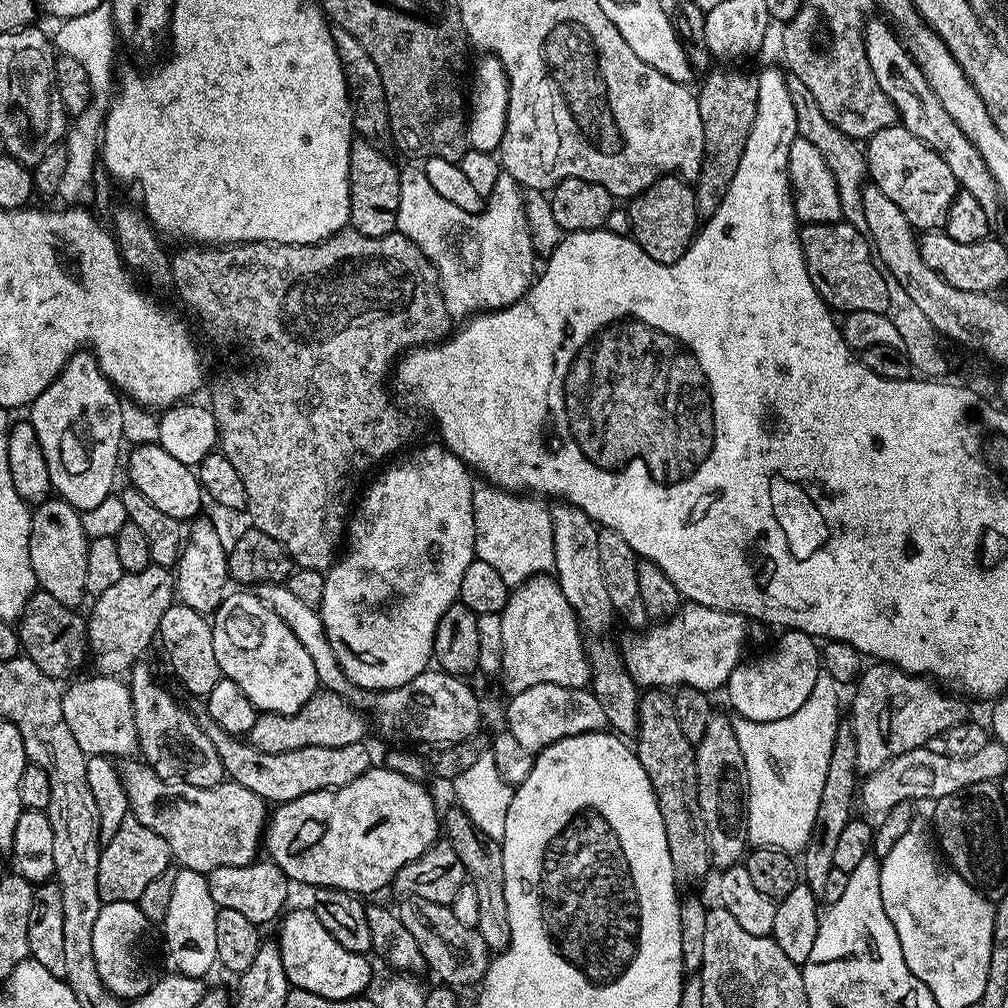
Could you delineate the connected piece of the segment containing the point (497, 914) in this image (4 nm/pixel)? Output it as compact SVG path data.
M452 806L448 813L442 816L442 832L450 846L454 846L454 854L462 858L464 875L467 883L474 886L474 891L478 893L478 922L476 923L476 933L486 942L489 953L495 954L504 952L510 946L510 910L506 906L506 874L502 870L502 847L497 841L487 839L480 835L480 831L470 822L470 818L459 808Z

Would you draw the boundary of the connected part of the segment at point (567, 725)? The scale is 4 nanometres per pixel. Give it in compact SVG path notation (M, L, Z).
M553 684L530 686L530 690L517 692L509 700L512 701L508 704L506 730L514 734L514 738L518 738L518 743L526 746L526 750L533 754L567 736L602 732L608 728L608 719L602 711L602 705L587 687L567 688Z

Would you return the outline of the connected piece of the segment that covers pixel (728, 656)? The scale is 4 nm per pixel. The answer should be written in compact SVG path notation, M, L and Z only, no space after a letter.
M681 603L673 616L645 627L639 634L632 634L624 648L622 644L624 668L644 690L675 690L683 686L715 693L715 688L723 689L727 685L730 674L745 655L747 626L745 617L736 612Z

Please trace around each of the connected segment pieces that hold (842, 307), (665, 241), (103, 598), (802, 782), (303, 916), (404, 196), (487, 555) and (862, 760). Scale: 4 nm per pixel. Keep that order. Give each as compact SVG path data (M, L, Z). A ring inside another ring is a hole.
M847 222L806 224L799 229L799 233L810 282L829 309L840 314L858 310L887 313L890 306L889 277L874 259L874 249L867 235L857 225Z
M676 174L664 176L644 192L631 197L627 204L628 220L632 223L630 235L650 258L654 258L654 262L673 264L686 254L698 231L695 194L689 181L681 180Z
M152 563L146 570L125 572L114 586L95 597L92 613L87 613L88 655L90 664L101 676L119 677L132 665L141 663L160 631L162 614L174 602L174 576L169 569Z
M820 671L818 682L814 682L814 690L810 690L810 698L806 698L806 702L802 702L802 706L798 706L798 710L794 710L794 714L790 714L790 718L778 718L778 722L754 722L753 720L741 720L739 718L732 720L734 734L738 738L738 746L742 746L742 758L746 762L744 777L748 779L748 842L753 849L776 848L778 851L789 854L803 853L806 842L810 838L810 830L814 830L814 818L818 818L818 801L822 798L822 786L826 783L826 766L830 762L830 750L834 746L836 729L842 723L840 696L836 691L838 691L836 680L830 678L830 674Z
M311 907L285 911L284 925L280 928L280 964L284 967L283 979L292 988L301 988L310 994L318 994L331 1000L354 1000L365 995L372 980L372 964L362 952L351 952L334 942L326 926L318 922L318 914Z
M423 167L400 168L396 231L410 238L410 242L414 242L418 250L422 250L422 254L426 254L426 258L435 266L446 310L453 321L462 322L481 312L496 311L513 305L531 289L536 276L536 253L530 238L529 223L526 221L524 197L517 180L512 175L501 172L494 190L485 199L482 212L468 212L442 198L430 178L426 178Z
M492 486L483 487L477 487L472 494L476 531L475 559L494 566L510 590L525 584L532 576L551 573L556 563L554 526L549 505L543 499L528 494L513 494Z
M887 662L869 663L861 671L854 684L856 693L852 696L850 717L857 773L878 770L890 762L890 758L898 758L898 754L906 754L906 750L925 747L930 738L943 736L949 728L969 719L968 708L959 695L947 696L935 686L931 679L914 676Z

